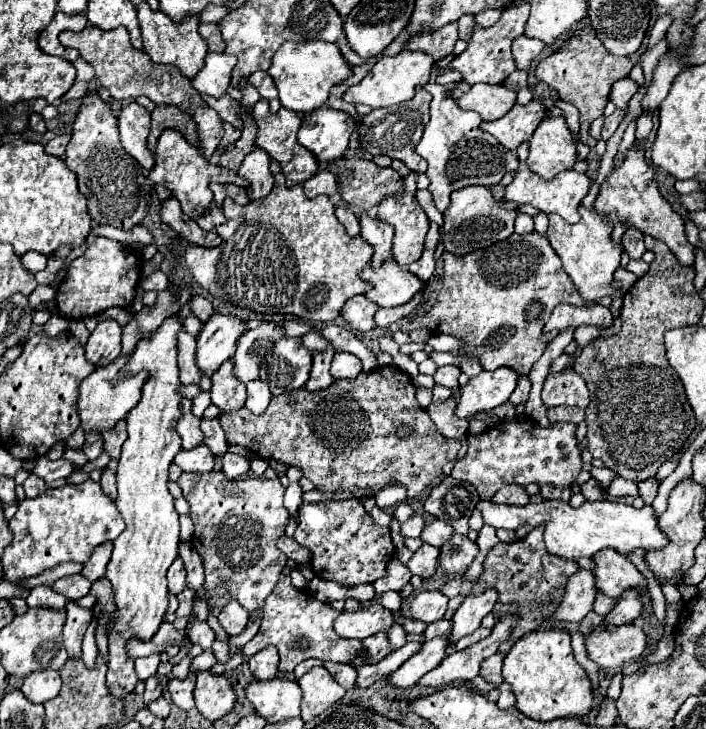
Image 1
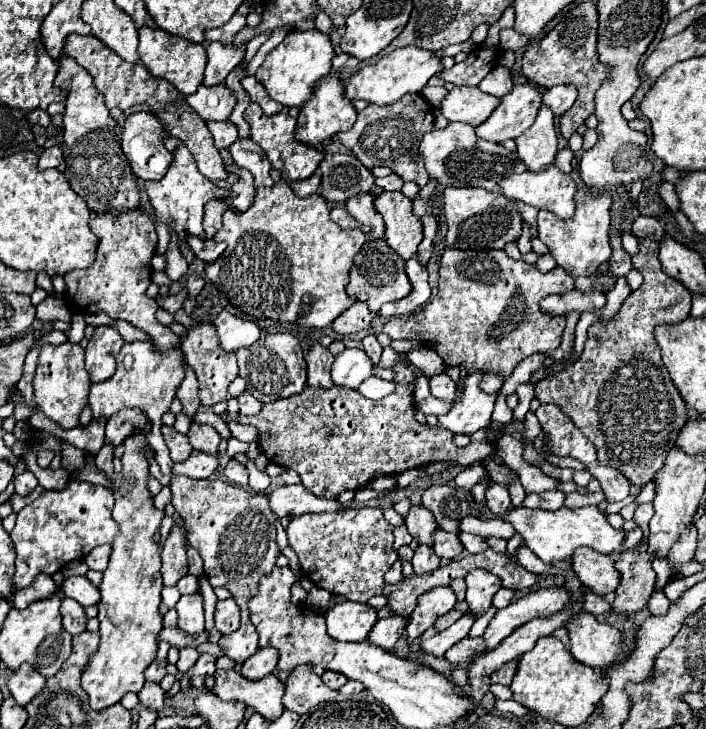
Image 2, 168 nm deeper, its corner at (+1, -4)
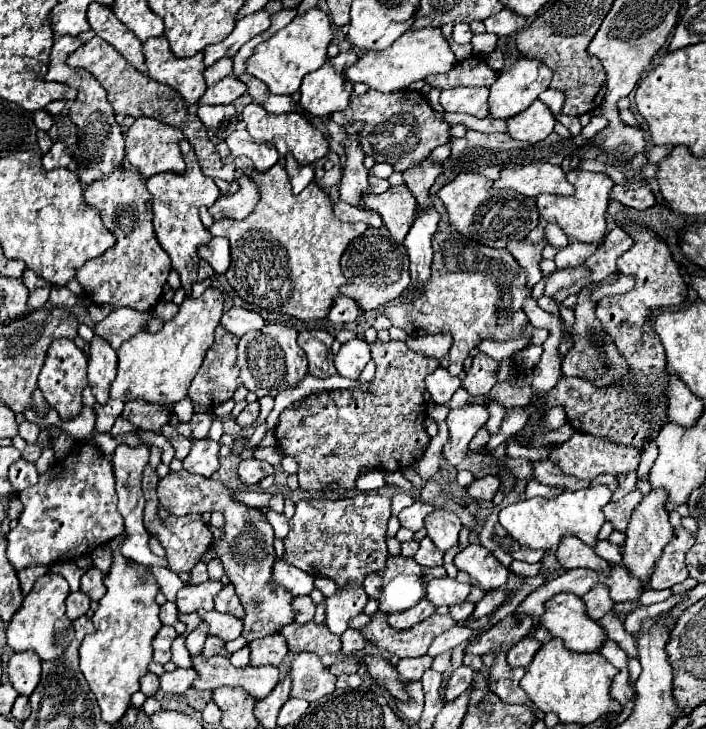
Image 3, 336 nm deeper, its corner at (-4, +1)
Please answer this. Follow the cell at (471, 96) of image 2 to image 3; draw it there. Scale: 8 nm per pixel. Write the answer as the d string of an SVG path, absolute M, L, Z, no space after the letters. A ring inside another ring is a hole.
M455 87L441 93L441 107L443 111L467 113L477 119L483 119L489 115L487 97L489 97L487 87Z

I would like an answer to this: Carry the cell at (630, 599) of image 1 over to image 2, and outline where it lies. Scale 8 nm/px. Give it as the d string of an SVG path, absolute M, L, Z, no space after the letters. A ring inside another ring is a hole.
M638 544L616 556L614 564L620 572L620 584L612 606L618 614L634 614L650 600L656 582L656 572L652 570L654 556L646 544Z

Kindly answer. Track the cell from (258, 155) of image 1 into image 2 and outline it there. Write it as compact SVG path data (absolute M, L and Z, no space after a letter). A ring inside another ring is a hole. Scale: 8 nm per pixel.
M236 140L234 144L228 146L232 160L236 166L244 166L246 170L252 172L254 176L254 186L270 186L272 178L270 178L270 160L266 158L262 148L256 148L256 144L252 140Z

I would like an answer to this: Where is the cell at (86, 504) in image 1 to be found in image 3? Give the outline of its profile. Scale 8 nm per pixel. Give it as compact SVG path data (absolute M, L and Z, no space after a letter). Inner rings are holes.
M91 443L75 445L61 463L39 475L37 485L21 491L19 501L23 503L23 513L17 527L7 535L7 557L17 571L29 565L49 567L53 563L73 561L123 533L111 455L103 455Z

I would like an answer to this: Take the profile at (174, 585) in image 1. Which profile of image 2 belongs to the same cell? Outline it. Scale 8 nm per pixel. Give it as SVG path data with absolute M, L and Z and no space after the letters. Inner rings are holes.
M180 520L168 534L164 546L162 546L162 580L164 586L174 586L182 576L188 574L188 562L186 562L186 524Z

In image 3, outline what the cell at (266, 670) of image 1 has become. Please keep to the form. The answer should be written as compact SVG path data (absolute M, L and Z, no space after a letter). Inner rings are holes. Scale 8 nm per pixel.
M279 635L257 639L249 645L251 649L251 665L275 665L279 667L283 657L287 655L287 643Z

